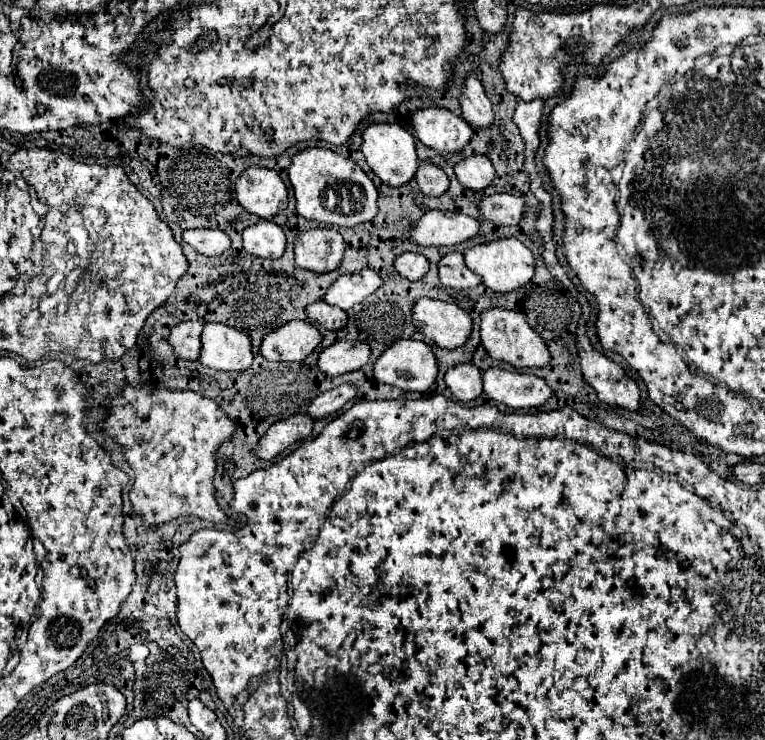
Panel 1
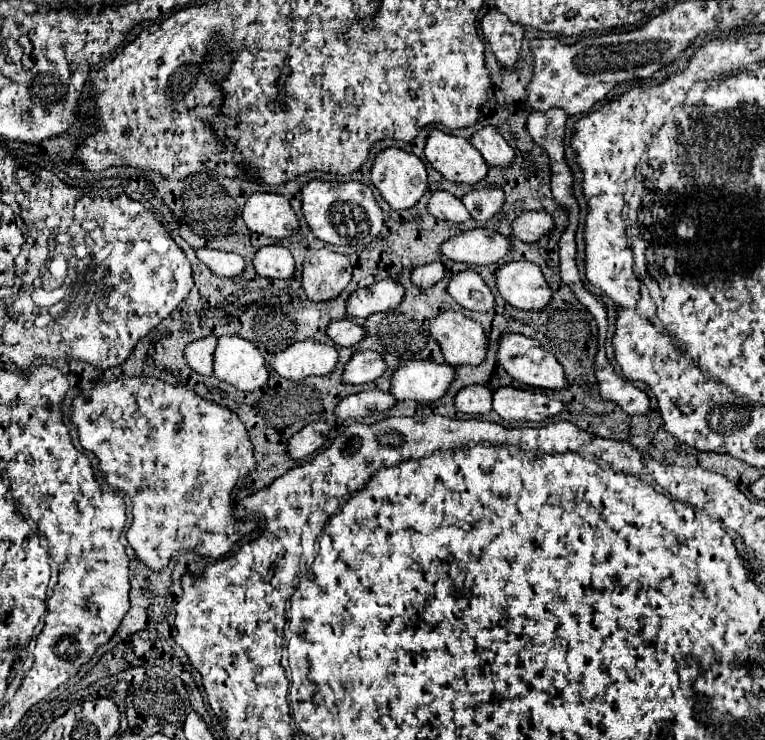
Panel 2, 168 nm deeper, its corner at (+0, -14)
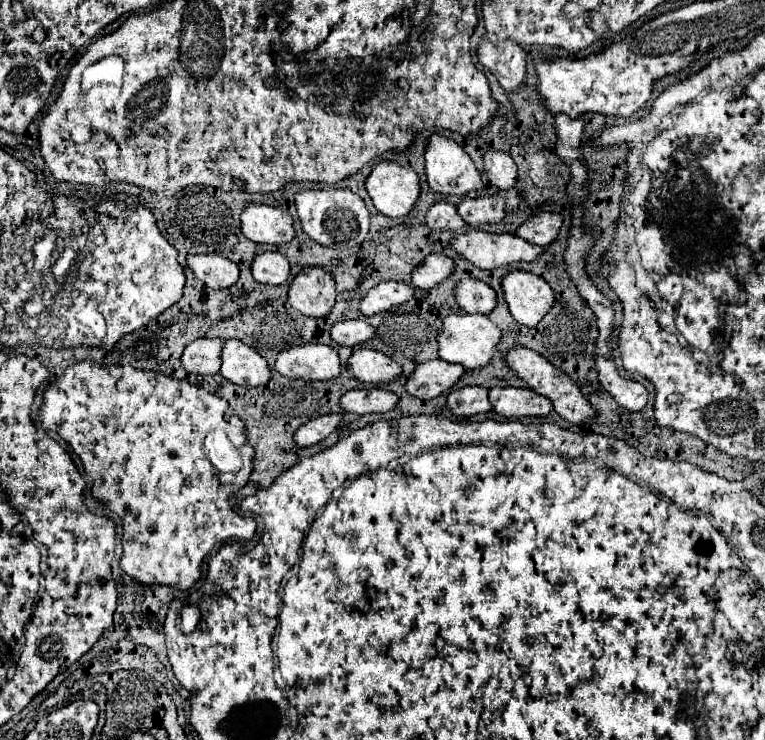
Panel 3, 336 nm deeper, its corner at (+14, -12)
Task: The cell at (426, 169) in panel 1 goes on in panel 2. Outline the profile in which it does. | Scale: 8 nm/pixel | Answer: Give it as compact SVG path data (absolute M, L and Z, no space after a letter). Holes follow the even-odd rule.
M435 192L429 200L429 212L439 220L449 220L455 224L467 222L471 218L463 202L449 192Z

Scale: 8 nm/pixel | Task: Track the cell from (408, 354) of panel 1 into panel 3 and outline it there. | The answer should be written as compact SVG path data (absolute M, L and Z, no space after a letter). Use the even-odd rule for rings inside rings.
M427 360L417 364L405 380L405 390L419 400L431 400L449 390L465 372L463 366L449 364L445 360Z

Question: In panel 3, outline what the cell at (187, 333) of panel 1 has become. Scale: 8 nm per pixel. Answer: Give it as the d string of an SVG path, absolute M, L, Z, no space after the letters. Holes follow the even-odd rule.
M199 338L185 346L181 362L187 372L193 374L217 374L219 372L219 338Z

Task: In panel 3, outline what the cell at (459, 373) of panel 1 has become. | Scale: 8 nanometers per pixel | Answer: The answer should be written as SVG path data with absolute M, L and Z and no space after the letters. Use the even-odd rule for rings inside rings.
M465 386L449 392L447 406L455 416L465 416L465 418L491 410L487 400L487 388L483 386Z

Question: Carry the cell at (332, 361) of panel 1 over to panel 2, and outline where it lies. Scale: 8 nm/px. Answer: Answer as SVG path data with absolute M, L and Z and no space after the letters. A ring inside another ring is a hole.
M355 352L349 364L345 366L343 380L347 384L367 384L377 380L387 370L387 362L379 352Z

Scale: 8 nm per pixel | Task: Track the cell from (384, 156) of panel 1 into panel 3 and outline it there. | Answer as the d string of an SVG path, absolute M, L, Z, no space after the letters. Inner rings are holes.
M383 160L373 166L365 188L373 200L373 206L383 216L405 216L413 208L419 196L419 176L409 164L397 164Z

